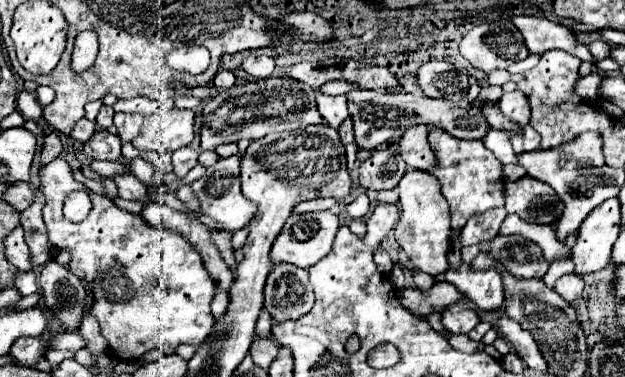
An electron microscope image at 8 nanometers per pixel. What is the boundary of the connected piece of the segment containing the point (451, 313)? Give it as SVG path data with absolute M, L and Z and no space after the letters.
M463 302L451 304L449 308L443 310L443 326L453 334L469 334L479 322L481 320L479 320L475 308L467 306Z

